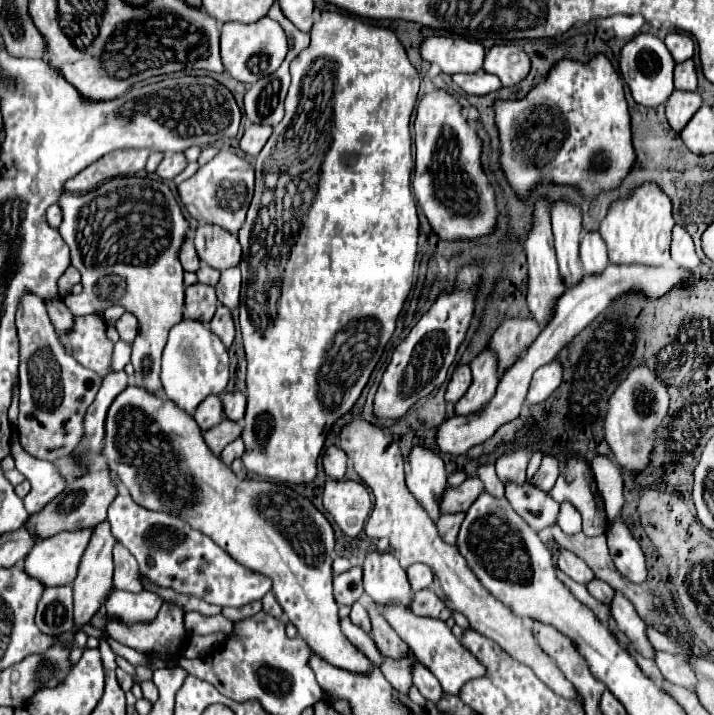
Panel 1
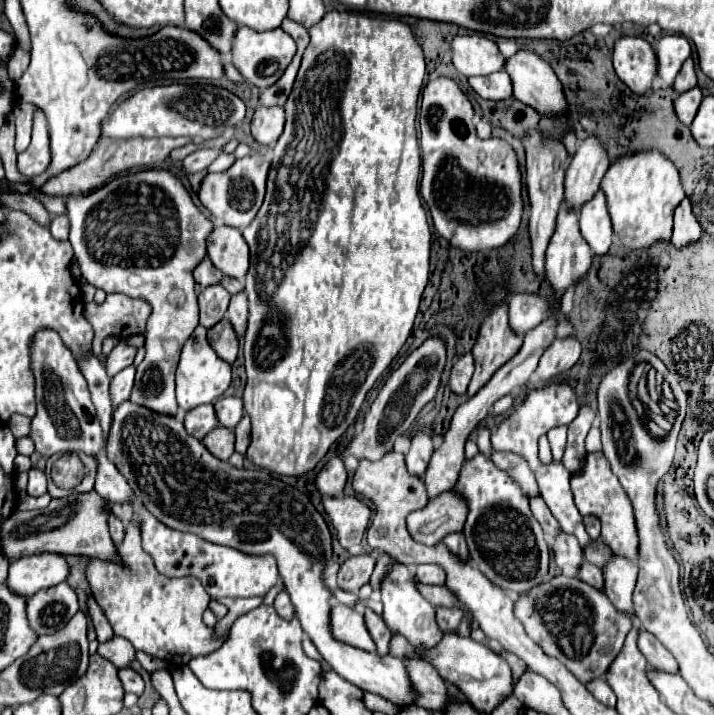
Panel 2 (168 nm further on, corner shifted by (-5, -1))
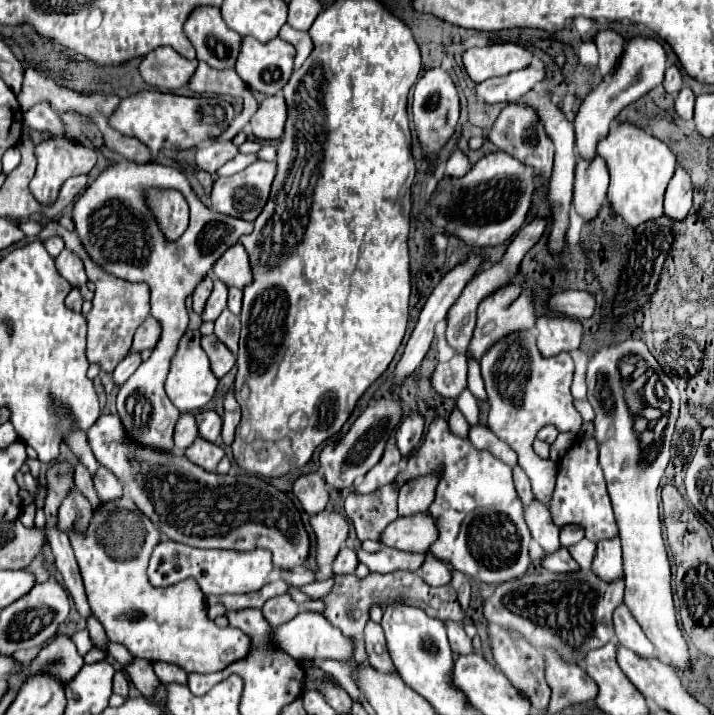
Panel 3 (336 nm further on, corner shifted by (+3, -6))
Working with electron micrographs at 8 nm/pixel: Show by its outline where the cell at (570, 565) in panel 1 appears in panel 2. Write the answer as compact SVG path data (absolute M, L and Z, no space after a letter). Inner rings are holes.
M562 533L562 535L558 535L558 539L552 541L552 551L554 551L554 561L560 569L570 565L572 569L578 571L582 561L584 561L582 547L580 547L578 539L574 535L568 535L568 533Z

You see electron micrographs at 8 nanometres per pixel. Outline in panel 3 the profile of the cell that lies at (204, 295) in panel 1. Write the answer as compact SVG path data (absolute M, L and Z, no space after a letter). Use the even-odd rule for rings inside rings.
M212 276L214 280L214 290L208 298L208 304L206 304L206 312L202 314L202 320L216 320L222 310L226 308L226 302L228 302L228 286L224 282L220 282L216 276Z

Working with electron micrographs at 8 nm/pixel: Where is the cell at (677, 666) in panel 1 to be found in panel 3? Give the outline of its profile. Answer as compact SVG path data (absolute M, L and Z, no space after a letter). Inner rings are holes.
M624 602L614 610L614 630L622 646L638 652L638 656L654 656L652 642L646 638L640 624L634 620Z

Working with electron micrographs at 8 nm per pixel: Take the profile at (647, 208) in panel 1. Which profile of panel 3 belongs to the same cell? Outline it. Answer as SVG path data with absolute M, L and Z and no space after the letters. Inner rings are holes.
M620 122L608 130L608 134L598 142L596 150L608 164L610 170L610 188L608 200L616 214L624 218L628 226L640 226L652 218L660 218L662 198L666 192L666 184L676 168L676 158L672 150L654 138L650 132L638 128L636 124Z

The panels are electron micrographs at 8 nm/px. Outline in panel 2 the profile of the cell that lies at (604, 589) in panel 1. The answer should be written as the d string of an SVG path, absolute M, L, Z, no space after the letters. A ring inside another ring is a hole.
M584 563L584 565L582 565L582 571L578 571L578 577L580 577L584 583L592 585L594 589L604 591L604 575L602 575L602 571L600 571L598 567L594 567L594 565L590 565L590 563Z

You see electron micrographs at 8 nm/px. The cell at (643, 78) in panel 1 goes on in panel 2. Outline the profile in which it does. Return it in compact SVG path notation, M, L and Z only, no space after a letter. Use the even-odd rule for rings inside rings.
M622 37L614 45L614 69L616 75L636 95L652 91L654 79L658 77L658 57L654 47L642 37Z

